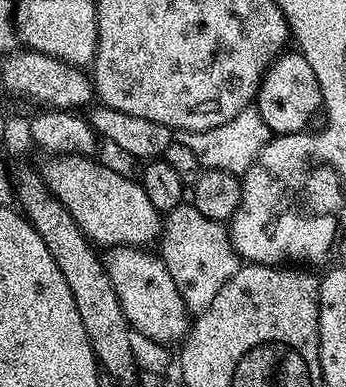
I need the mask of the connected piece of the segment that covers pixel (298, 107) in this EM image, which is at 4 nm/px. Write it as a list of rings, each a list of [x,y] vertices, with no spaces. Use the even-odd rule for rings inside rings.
[[[297,49],[287,50],[278,56],[265,77],[262,86],[258,89],[256,106],[260,117],[264,117],[264,125],[275,136],[296,135],[307,130],[310,118],[319,114],[322,107],[322,90],[320,81],[316,81],[316,73],[312,73],[312,65],[308,65],[306,58]]]

